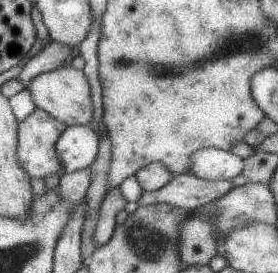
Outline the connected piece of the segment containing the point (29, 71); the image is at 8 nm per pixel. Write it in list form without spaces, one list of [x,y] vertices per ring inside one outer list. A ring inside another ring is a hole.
[[[49,41],[44,47],[23,66],[23,69],[17,79],[23,83],[24,88],[28,87],[28,83],[32,77],[38,73],[48,72],[55,68],[61,68],[65,59],[72,59],[71,47],[59,42]]]

